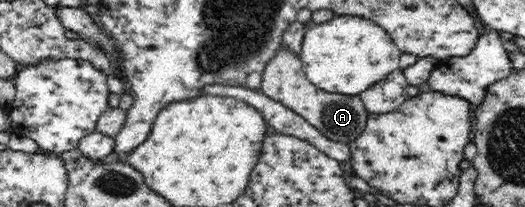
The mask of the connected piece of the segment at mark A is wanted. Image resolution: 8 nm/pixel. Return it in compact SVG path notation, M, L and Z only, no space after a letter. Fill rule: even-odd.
M282 46L275 53L274 59L266 65L260 88L267 97L303 116L303 119L321 131L327 139L349 144L355 141L365 129L369 112L360 96L327 93L317 88L307 79L300 56Z

